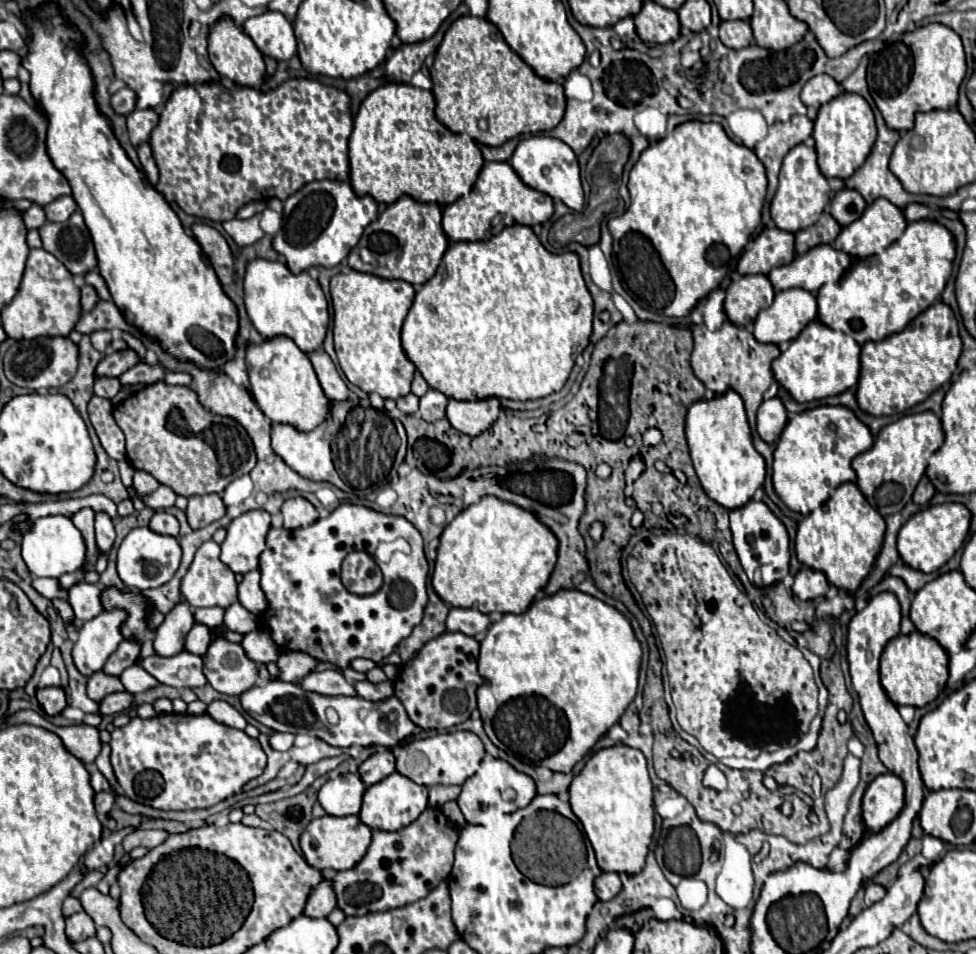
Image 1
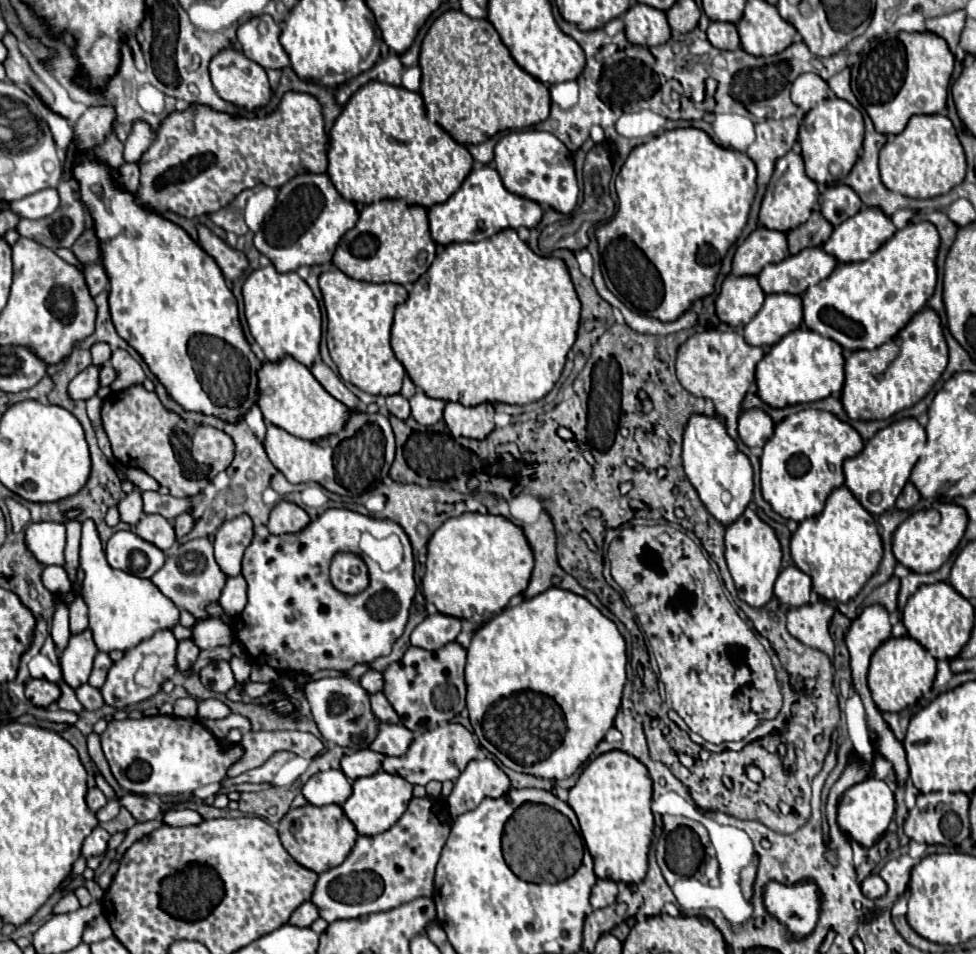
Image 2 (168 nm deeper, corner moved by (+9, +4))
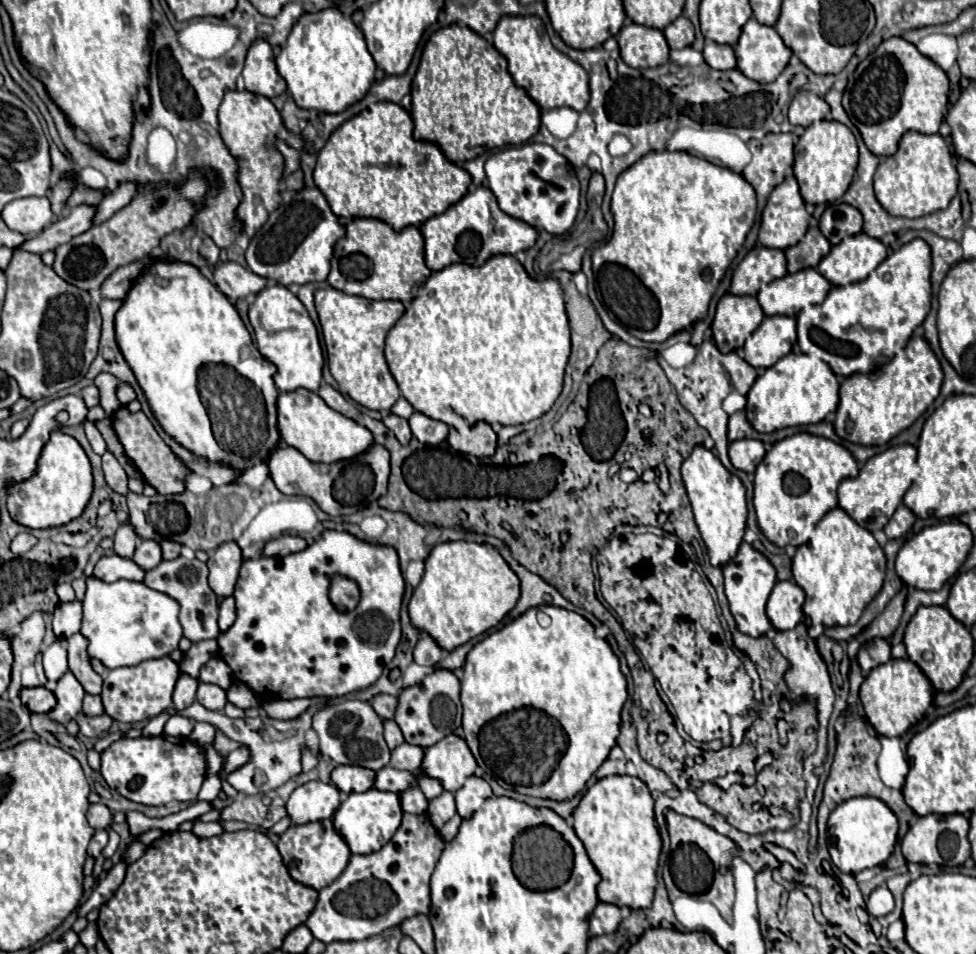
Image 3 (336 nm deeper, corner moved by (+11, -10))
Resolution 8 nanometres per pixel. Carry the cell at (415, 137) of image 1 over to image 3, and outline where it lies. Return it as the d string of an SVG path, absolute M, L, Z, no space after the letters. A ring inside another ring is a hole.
M374 103L370 109L358 113L356 117L348 119L340 125L328 139L328 143L320 149L314 169L314 183L322 191L324 199L328 201L330 209L338 217L372 217L388 223L394 231L402 231L404 227L420 227L426 219L444 213L450 205L460 201L472 177L462 167L450 163L444 153L426 141L416 141L412 137L414 123L406 109L398 103Z

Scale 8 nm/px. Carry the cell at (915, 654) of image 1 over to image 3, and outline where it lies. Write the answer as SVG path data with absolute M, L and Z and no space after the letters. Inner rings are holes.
M890 659L866 675L860 687L860 703L864 707L866 721L876 731L876 735L900 737L912 725L922 721L926 709L932 703L932 685L920 667L910 659Z

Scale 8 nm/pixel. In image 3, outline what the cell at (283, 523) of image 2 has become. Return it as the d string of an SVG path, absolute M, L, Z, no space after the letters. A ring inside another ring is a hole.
M282 535L278 539L268 541L262 549L262 555L266 555L266 557L284 557L284 555L298 553L298 551L304 551L304 549L306 549L306 541L302 537Z

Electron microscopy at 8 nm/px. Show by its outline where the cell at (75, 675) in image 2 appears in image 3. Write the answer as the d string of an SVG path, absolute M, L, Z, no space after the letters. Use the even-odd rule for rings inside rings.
M68 671L58 681L58 687L56 687L54 695L56 695L58 703L52 711L48 711L48 717L56 723L66 725L68 721L72 721L80 713L82 699L84 699L84 689L80 687L80 683L76 683L76 677Z

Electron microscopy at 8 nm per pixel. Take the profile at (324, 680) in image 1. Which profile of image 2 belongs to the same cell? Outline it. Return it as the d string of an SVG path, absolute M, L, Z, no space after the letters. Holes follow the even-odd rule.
M324 677L316 681L308 681L304 685L304 695L310 703L312 717L320 733L324 735L324 739L330 739L336 745L348 747L352 751L368 749L370 741L374 741L376 717L370 709L370 701L366 701L368 693L358 685L358 681L354 683L352 679L346 679L346 677ZM354 719L356 723L352 723Z

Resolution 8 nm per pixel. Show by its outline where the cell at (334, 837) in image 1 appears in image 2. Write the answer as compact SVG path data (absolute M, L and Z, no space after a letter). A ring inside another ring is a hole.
M304 805L300 809L290 809L290 813L286 813L286 817L280 821L278 833L284 849L302 867L312 869L314 873L324 873L332 867L338 867L348 857L358 839L356 827L344 815L340 805L324 805L324 807Z

